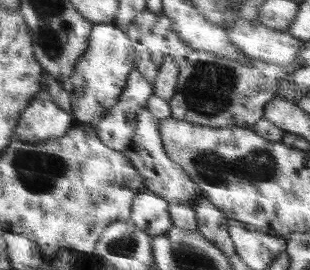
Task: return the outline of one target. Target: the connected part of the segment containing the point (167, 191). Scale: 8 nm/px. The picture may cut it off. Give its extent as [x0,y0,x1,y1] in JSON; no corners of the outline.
[123,109,203,208]

